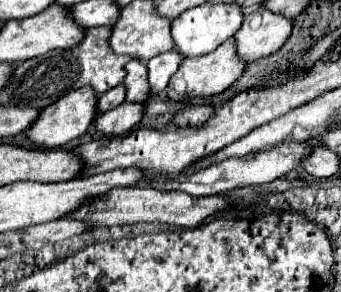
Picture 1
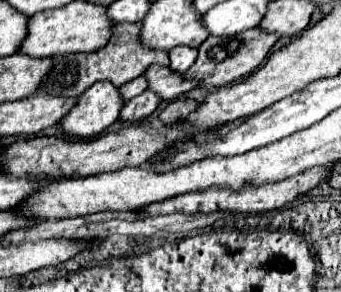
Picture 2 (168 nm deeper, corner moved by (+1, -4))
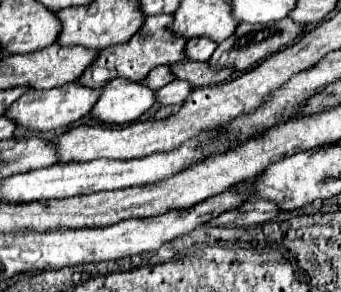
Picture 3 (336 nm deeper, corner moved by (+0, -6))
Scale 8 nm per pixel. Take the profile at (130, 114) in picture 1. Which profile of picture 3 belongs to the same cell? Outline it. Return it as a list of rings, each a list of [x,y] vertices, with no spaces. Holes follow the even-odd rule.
[[[176,79],[174,83],[168,83],[166,87],[156,91],[156,101],[160,105],[182,105],[190,95],[190,91],[192,91],[192,85],[188,81]]]

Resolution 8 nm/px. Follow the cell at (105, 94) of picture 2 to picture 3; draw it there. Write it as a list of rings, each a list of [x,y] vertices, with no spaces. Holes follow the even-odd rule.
[[[112,79],[102,87],[102,95],[92,115],[108,125],[126,125],[136,121],[156,103],[156,91],[128,79]]]

